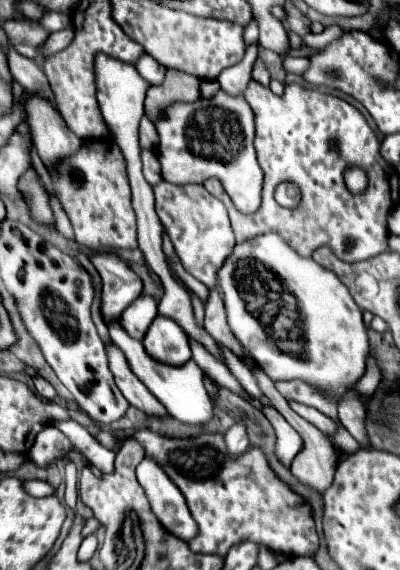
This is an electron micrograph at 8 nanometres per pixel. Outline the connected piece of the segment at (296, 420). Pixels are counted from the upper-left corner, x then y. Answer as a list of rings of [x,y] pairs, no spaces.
[[[255,368],[255,370],[253,370],[253,376],[257,378],[259,388],[263,390],[263,394],[265,394],[265,396],[273,402],[273,406],[277,408],[277,412],[283,414],[283,418],[301,434],[301,438],[303,438],[303,442],[305,442],[305,444],[303,444],[303,450],[295,456],[295,460],[293,460],[293,464],[291,464],[293,476],[297,476],[301,482],[305,482],[305,484],[317,488],[319,492],[325,492],[325,490],[333,484],[333,474],[335,474],[335,468],[337,468],[337,446],[335,446],[333,438],[327,436],[327,434],[323,434],[319,428],[315,428],[313,424],[309,424],[309,422],[303,420],[301,416],[297,416],[297,414],[289,408],[287,400],[277,392],[277,388],[273,386],[273,380],[271,380],[261,368]]]

